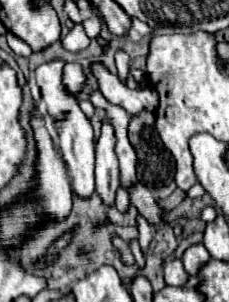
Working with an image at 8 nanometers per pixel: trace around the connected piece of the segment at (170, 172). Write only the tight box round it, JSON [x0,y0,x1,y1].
[128,110,176,190]

